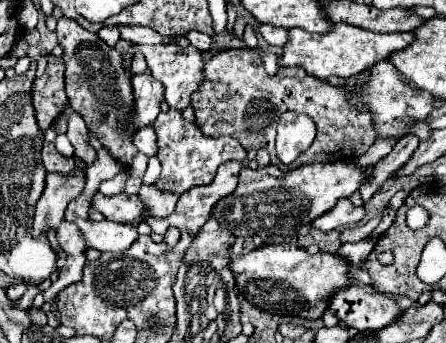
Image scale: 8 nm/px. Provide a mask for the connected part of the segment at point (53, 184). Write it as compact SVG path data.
M79 166L75 172L71 172L71 176L59 176L57 172L47 174L47 186L39 198L39 204L35 206L35 220L31 234L41 236L51 228L57 230L59 224L63 222L63 212L67 204L81 194L85 182L87 182L85 168Z

